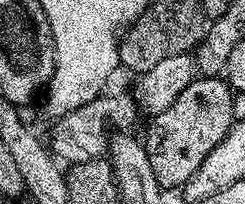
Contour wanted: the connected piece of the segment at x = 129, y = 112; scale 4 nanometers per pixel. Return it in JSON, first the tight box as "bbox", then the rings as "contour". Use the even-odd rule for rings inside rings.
{"bbox":[47,93,139,165],"contour":[[[102,93],[87,105],[83,105],[71,113],[52,120],[53,128],[49,131],[49,139],[47,135],[47,143],[58,160],[72,165],[74,163],[82,163],[83,161],[102,158],[109,150],[109,141],[111,138],[109,126],[117,127],[113,129],[125,133],[132,128],[129,126],[131,126],[136,119],[139,119],[137,102],[134,101],[132,94],[109,94],[110,93]]]}

